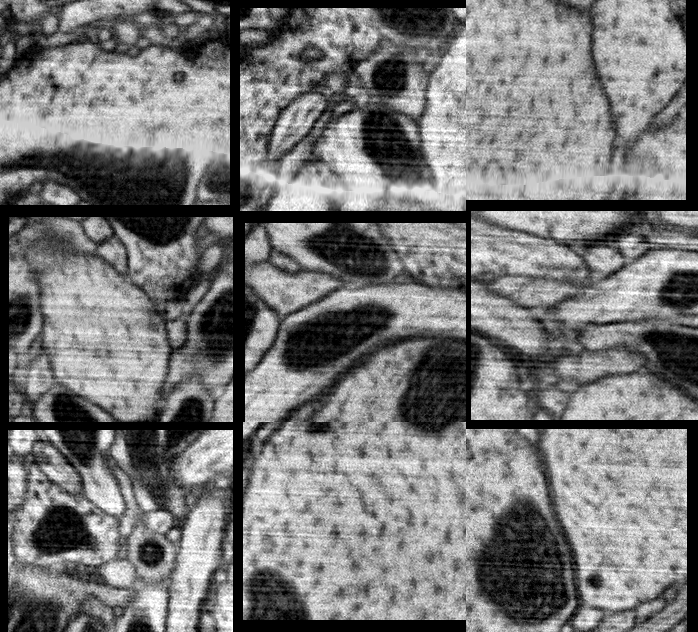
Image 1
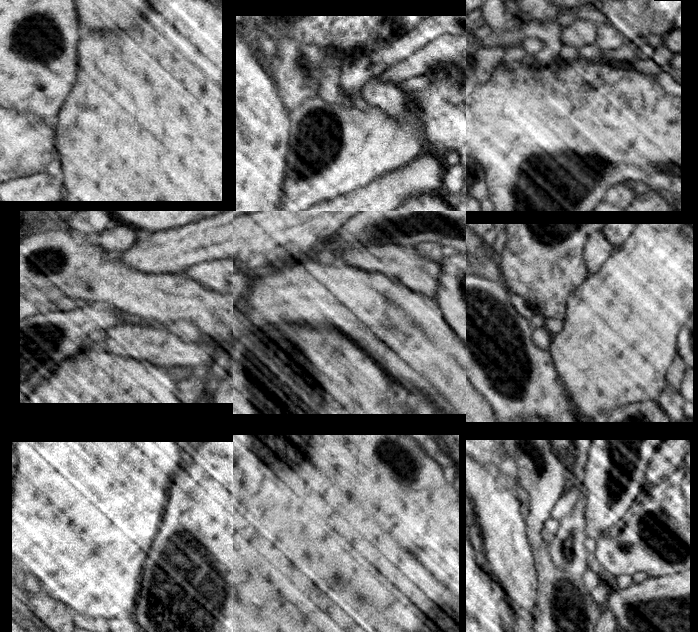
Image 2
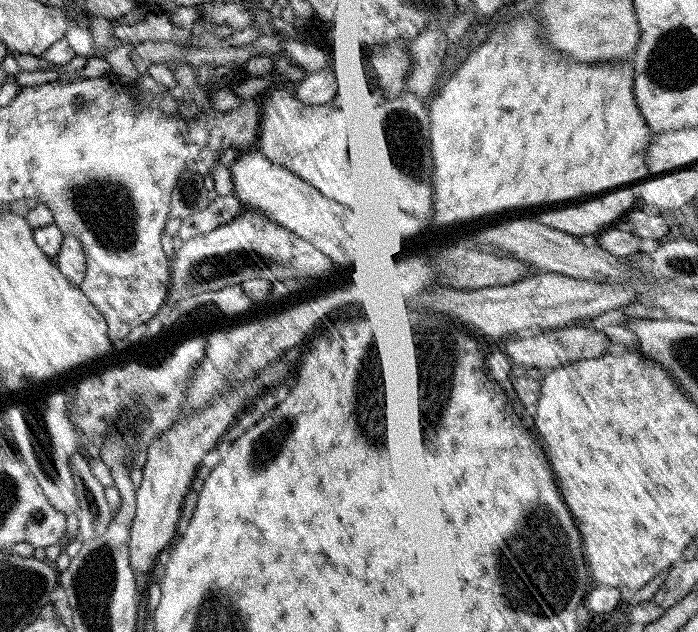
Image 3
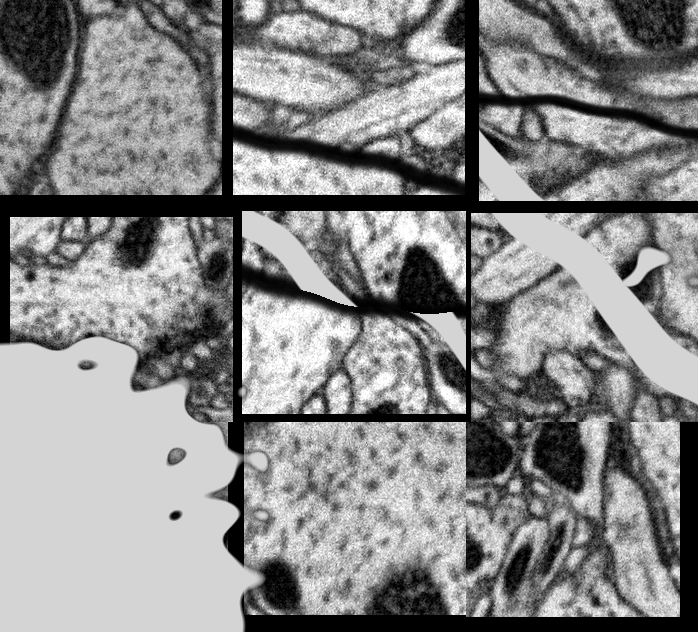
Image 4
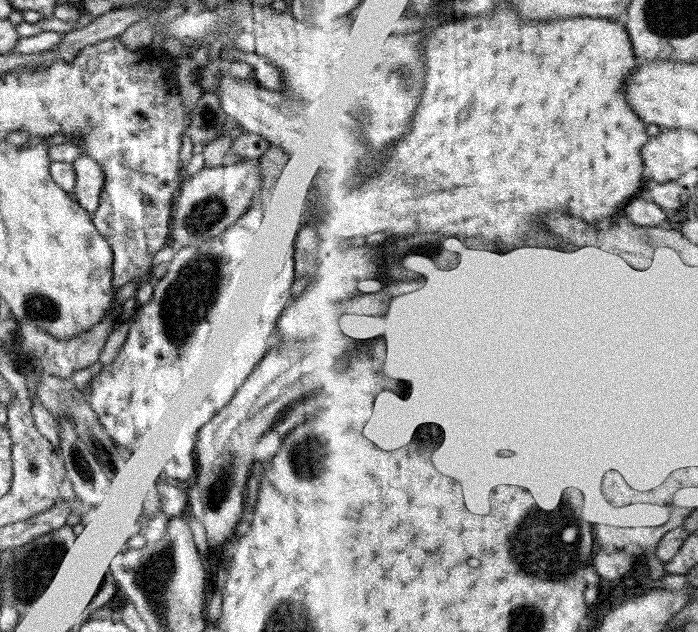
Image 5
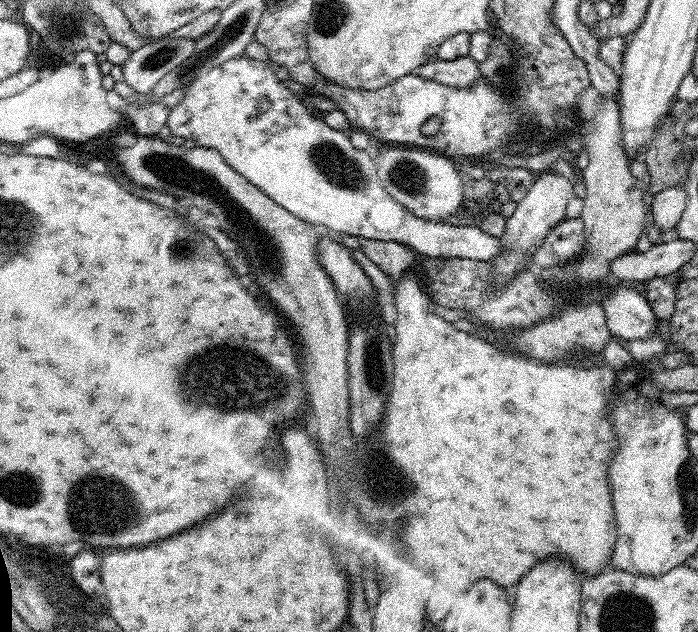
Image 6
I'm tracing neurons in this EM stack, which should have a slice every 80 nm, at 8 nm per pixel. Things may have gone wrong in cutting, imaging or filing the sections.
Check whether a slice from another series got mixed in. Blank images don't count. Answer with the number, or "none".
none

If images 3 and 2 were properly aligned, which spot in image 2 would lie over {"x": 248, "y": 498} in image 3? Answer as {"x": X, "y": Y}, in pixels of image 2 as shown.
{"x": 419, "y": 524}

